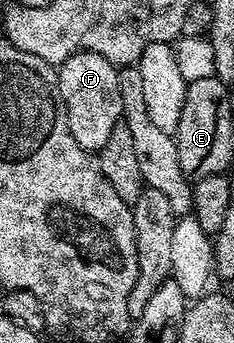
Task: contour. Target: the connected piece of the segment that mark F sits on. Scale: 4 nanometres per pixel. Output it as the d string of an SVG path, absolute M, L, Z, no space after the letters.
M83 48L71 53L64 57L57 70L57 98L65 107L65 126L70 130L73 140L77 140L82 150L99 152L109 140L115 123L123 117L118 86L119 70L115 62L96 54L94 49Z

